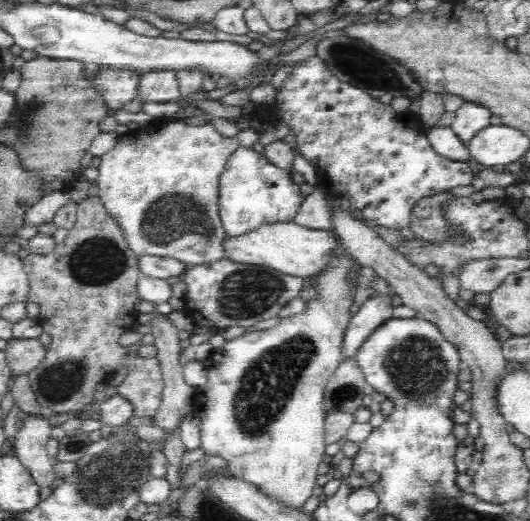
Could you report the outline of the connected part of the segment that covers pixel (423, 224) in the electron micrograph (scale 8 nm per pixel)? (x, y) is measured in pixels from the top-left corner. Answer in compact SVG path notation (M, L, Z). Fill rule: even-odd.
M446 192L419 199L411 209L407 227L420 239L429 241L447 239L449 226L445 217L442 218L442 203L445 204L451 199Z

